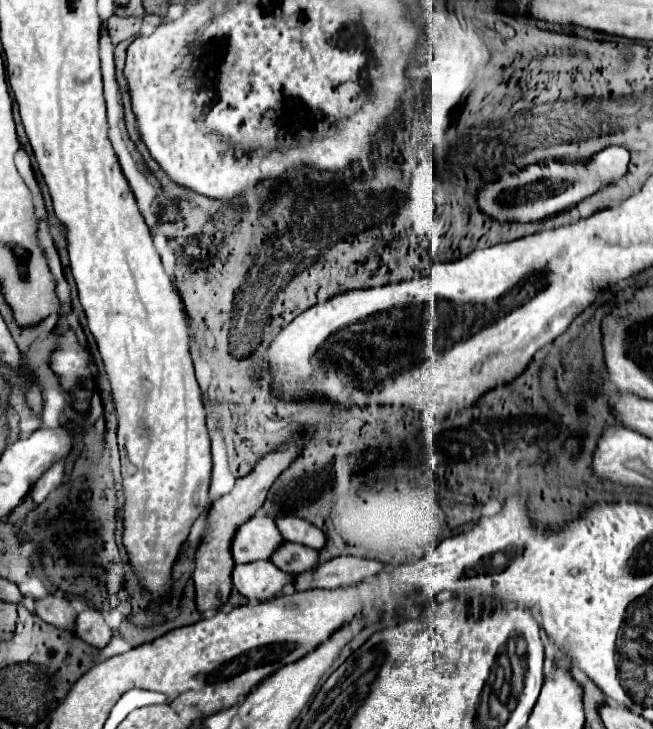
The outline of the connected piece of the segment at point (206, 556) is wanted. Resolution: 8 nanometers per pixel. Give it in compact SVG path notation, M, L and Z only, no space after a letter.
M304 428L294 430L292 438L288 438L288 442L284 442L276 452L268 452L264 458L260 458L250 474L236 480L232 492L228 492L226 496L222 496L220 500L216 500L212 504L210 520L208 520L208 532L204 534L202 544L196 552L196 568L194 568L194 574L192 574L192 580L196 584L196 608L198 608L200 614L218 612L228 602L230 590L232 590L230 572L232 572L232 566L234 566L234 560L232 560L232 554L230 554L230 540L232 540L236 528L244 520L248 520L264 504L272 482L296 460L296 454L300 454L300 446L304 446L306 440L308 440L308 430L304 430Z

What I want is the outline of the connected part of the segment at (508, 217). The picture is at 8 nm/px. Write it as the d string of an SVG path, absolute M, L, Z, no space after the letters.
M606 146L588 158L588 162L536 162L514 174L504 174L496 182L484 184L476 192L476 206L480 212L496 218L496 222L536 222L554 218L596 194L606 184L616 182L628 172L630 154L622 146Z

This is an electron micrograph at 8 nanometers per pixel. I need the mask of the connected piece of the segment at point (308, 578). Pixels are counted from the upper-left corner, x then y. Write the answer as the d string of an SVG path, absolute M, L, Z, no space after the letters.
M338 556L328 562L316 564L312 570L296 574L292 586L294 590L310 590L310 588L334 590L340 586L358 584L380 570L382 570L382 562L354 558L354 556Z

